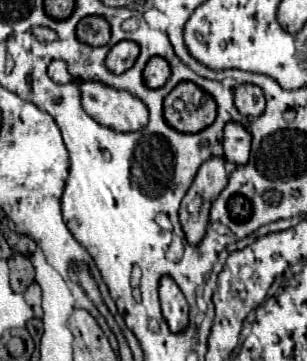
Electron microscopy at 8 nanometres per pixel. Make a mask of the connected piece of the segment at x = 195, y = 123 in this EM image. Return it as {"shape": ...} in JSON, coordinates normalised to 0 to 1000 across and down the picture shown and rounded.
{"shape":[[[593,224],[534,274],[534,324],[593,368],[645,368],[697,341],[704,280],[638,230]]]}

